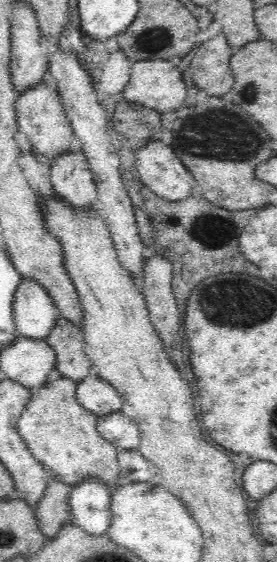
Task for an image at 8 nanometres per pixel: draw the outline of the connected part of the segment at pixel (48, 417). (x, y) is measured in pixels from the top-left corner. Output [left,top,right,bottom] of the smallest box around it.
[18,373,121,494]

